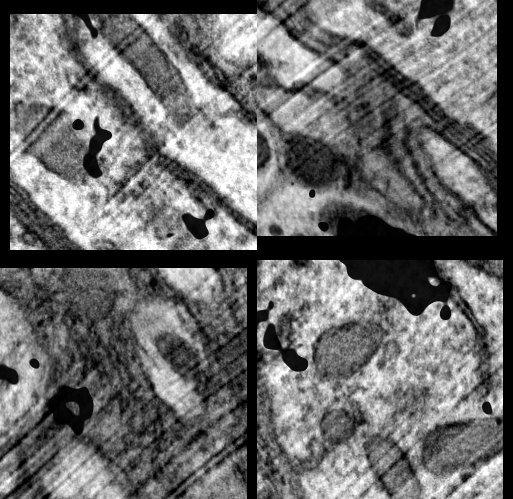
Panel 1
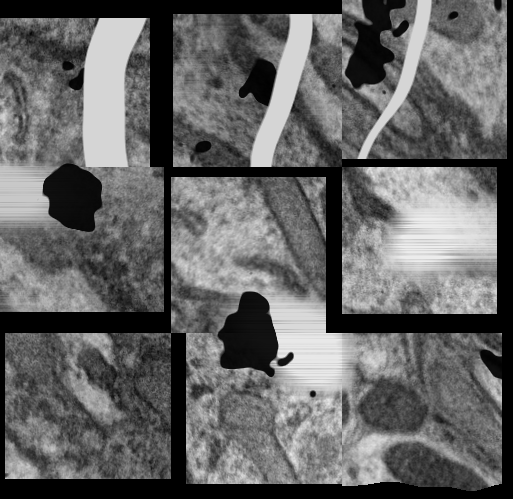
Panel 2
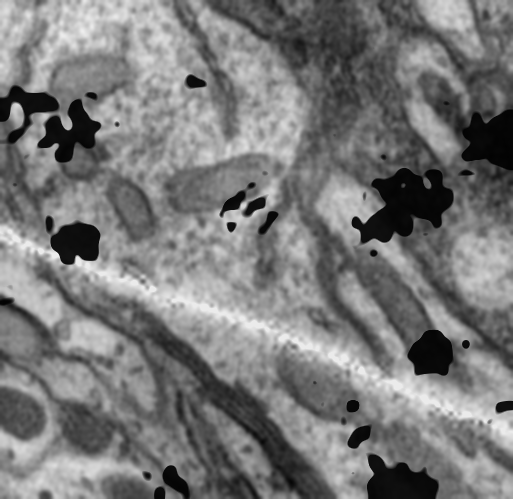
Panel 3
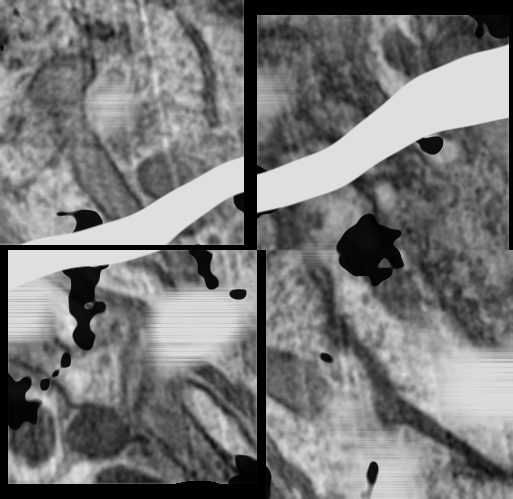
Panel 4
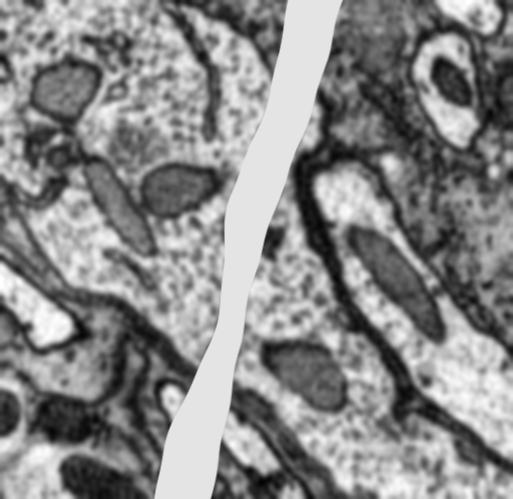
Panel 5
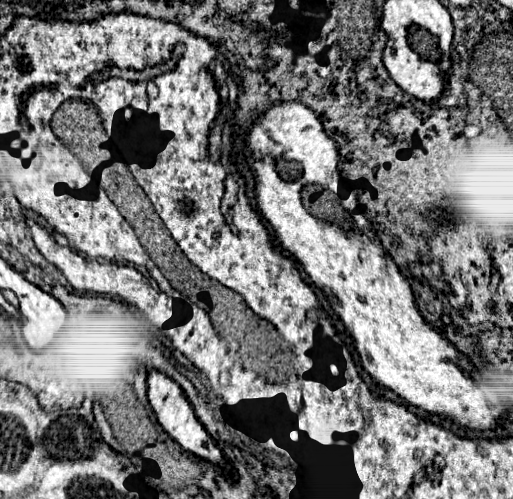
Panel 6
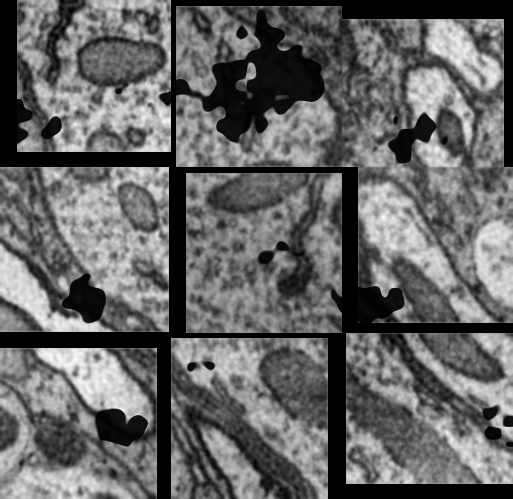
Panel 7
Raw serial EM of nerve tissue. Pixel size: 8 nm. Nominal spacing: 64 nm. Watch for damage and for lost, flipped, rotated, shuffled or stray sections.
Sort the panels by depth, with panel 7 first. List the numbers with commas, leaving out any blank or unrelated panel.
7, 3, 1, 5, 4, 2, 6

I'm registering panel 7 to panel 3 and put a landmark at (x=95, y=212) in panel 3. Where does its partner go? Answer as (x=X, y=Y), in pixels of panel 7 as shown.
(x=102, y=214)

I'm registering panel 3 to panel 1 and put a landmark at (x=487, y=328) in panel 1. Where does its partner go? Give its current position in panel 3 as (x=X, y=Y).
(x=227, y=75)

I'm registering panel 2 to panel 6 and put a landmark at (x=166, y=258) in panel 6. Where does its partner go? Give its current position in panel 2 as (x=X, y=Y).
(x=313, y=263)

